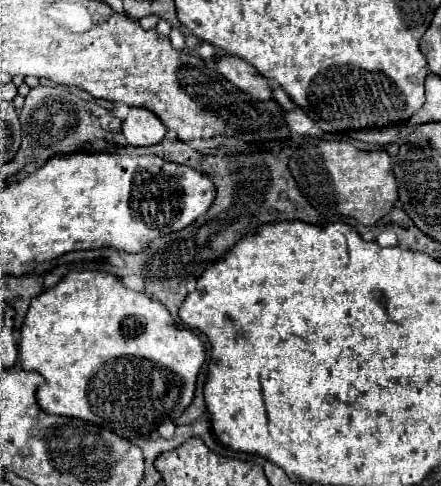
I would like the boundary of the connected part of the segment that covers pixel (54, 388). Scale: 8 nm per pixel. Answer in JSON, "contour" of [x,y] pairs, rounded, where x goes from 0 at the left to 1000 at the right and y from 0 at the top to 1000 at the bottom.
{"contour":[[[181,556],[181,560],[154,560],[118,597],[104,597],[100,605],[82,609],[68,626],[68,638],[59,646],[54,671],[50,671],[50,695],[45,695],[45,741],[50,741],[50,757],[54,761],[77,761],[91,765],[100,774],[100,790],[86,798],[82,807],[82,823],[91,831],[91,840],[109,852],[136,852],[136,856],[159,856],[159,860],[181,860],[195,868],[209,868],[227,881],[240,881],[249,889],[259,889],[263,897],[277,901],[308,901],[308,897],[331,897],[340,889],[349,889],[372,864],[399,864],[417,852],[417,844],[435,831],[440,823],[440,807],[444,807],[444,778],[449,765],[467,741],[467,712],[463,704],[426,675],[404,675],[390,658],[390,650],[381,646],[381,638],[358,621],[345,617],[331,605],[304,601],[295,593],[286,593],[268,568],[245,564],[245,560],[222,560],[222,556]]]}

